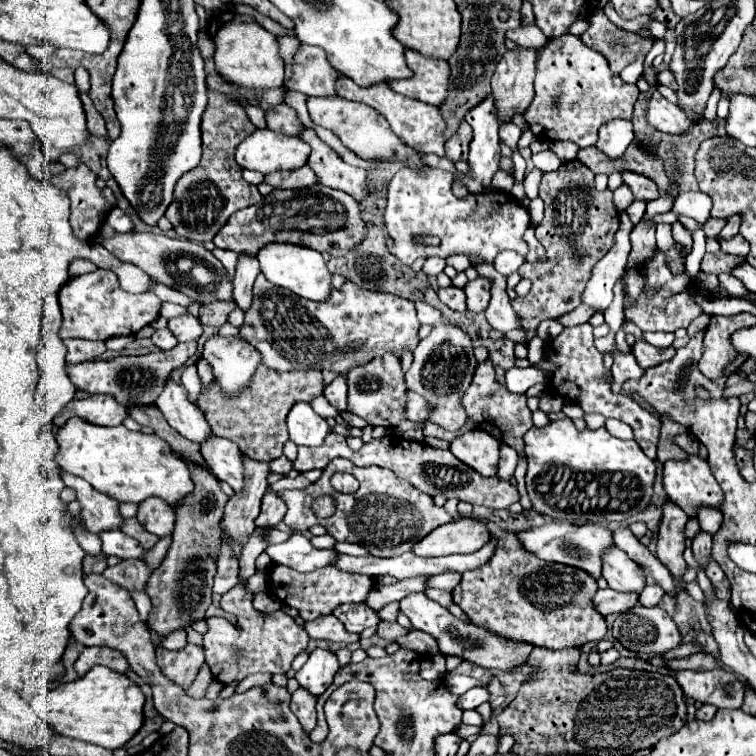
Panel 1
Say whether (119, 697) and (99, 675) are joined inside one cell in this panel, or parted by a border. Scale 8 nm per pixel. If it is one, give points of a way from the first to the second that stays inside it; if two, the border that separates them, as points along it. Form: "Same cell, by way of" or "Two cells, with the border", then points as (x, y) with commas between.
Same cell, by way of (112, 683)

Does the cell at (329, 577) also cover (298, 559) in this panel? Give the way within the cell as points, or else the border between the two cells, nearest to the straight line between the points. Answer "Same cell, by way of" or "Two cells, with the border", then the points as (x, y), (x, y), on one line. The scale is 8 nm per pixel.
Two cells, with the border (271, 563), (283, 564), (301, 573), (313, 572), (318, 568), (333, 565)

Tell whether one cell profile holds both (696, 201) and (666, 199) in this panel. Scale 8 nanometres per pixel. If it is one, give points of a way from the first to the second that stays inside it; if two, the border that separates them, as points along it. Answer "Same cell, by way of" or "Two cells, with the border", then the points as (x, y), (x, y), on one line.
Two cells, with the border (651, 219), (653, 217), (659, 216), (660, 214), (665, 214), (666, 212), (672, 210), (676, 198), (681, 193)

